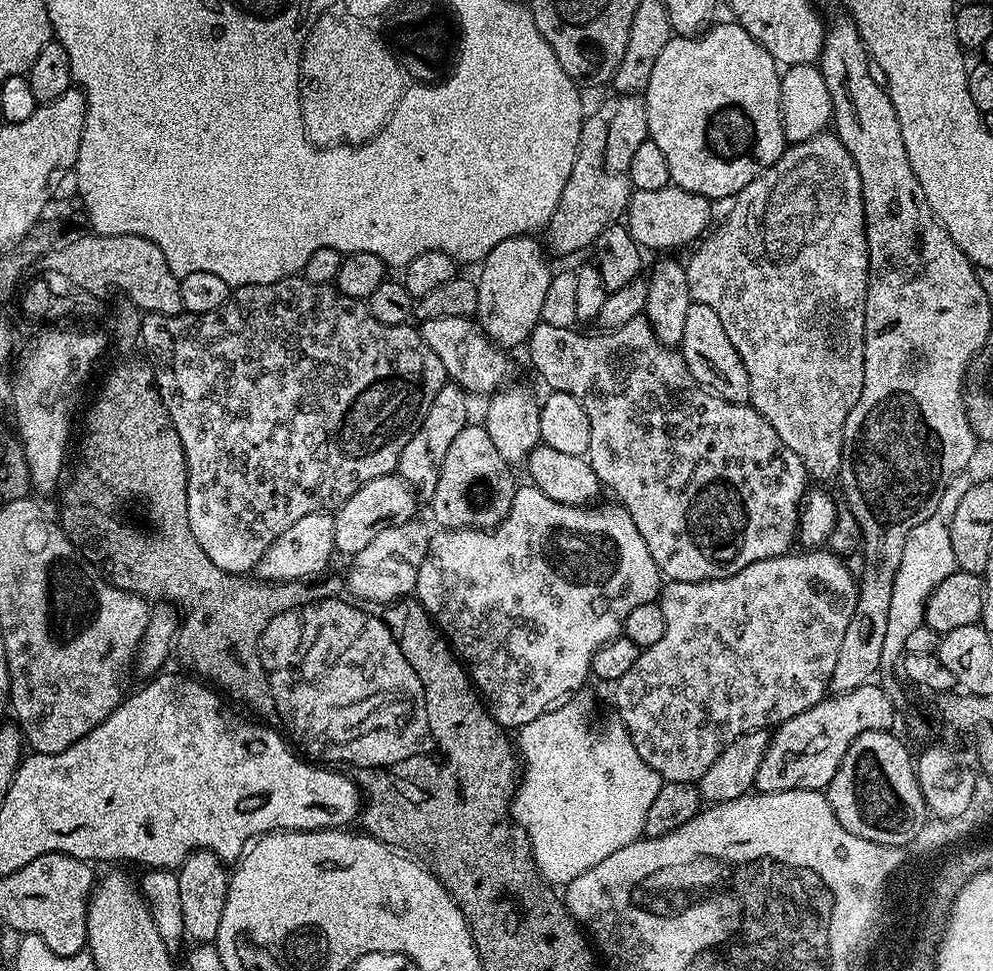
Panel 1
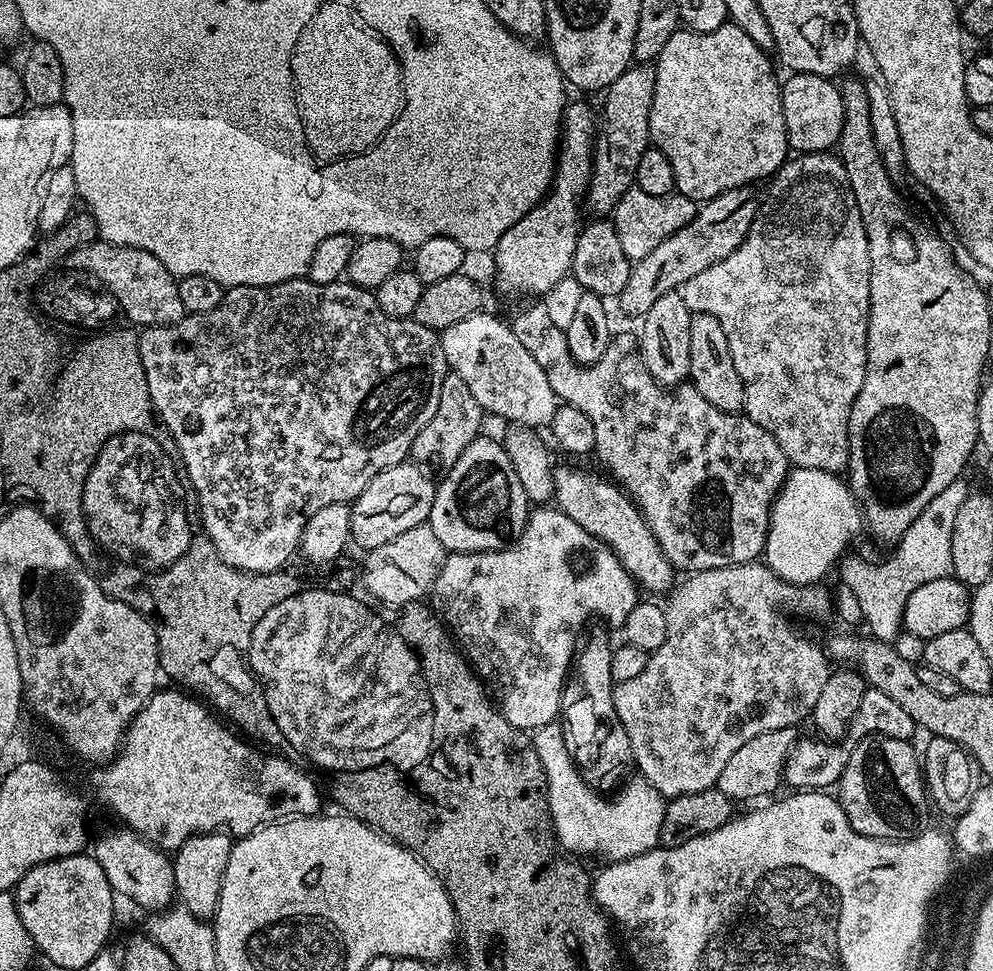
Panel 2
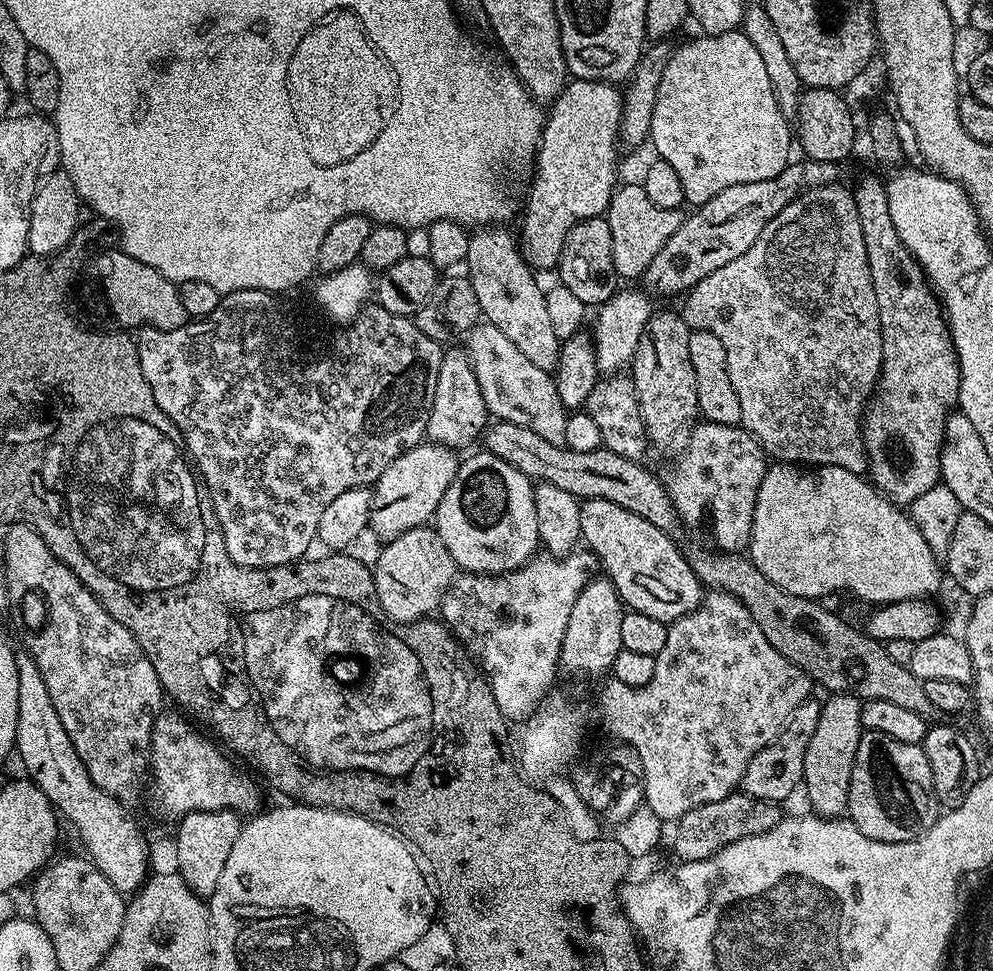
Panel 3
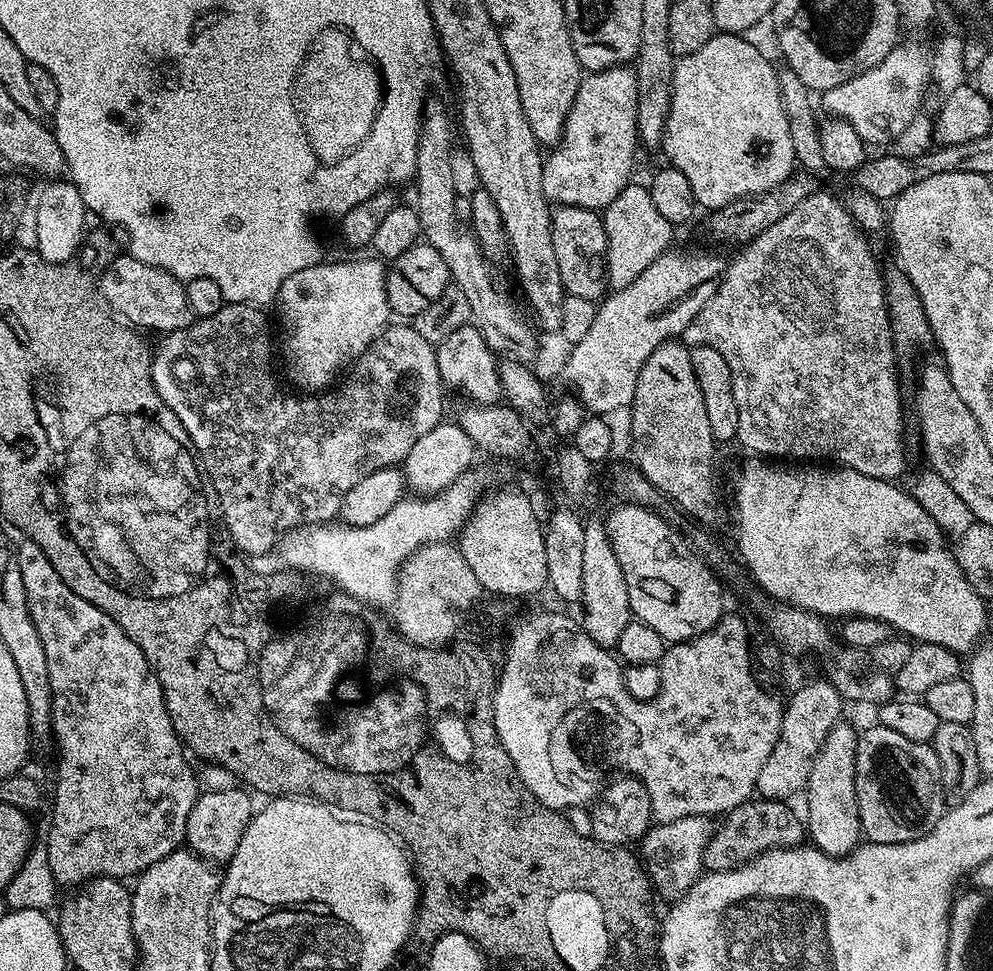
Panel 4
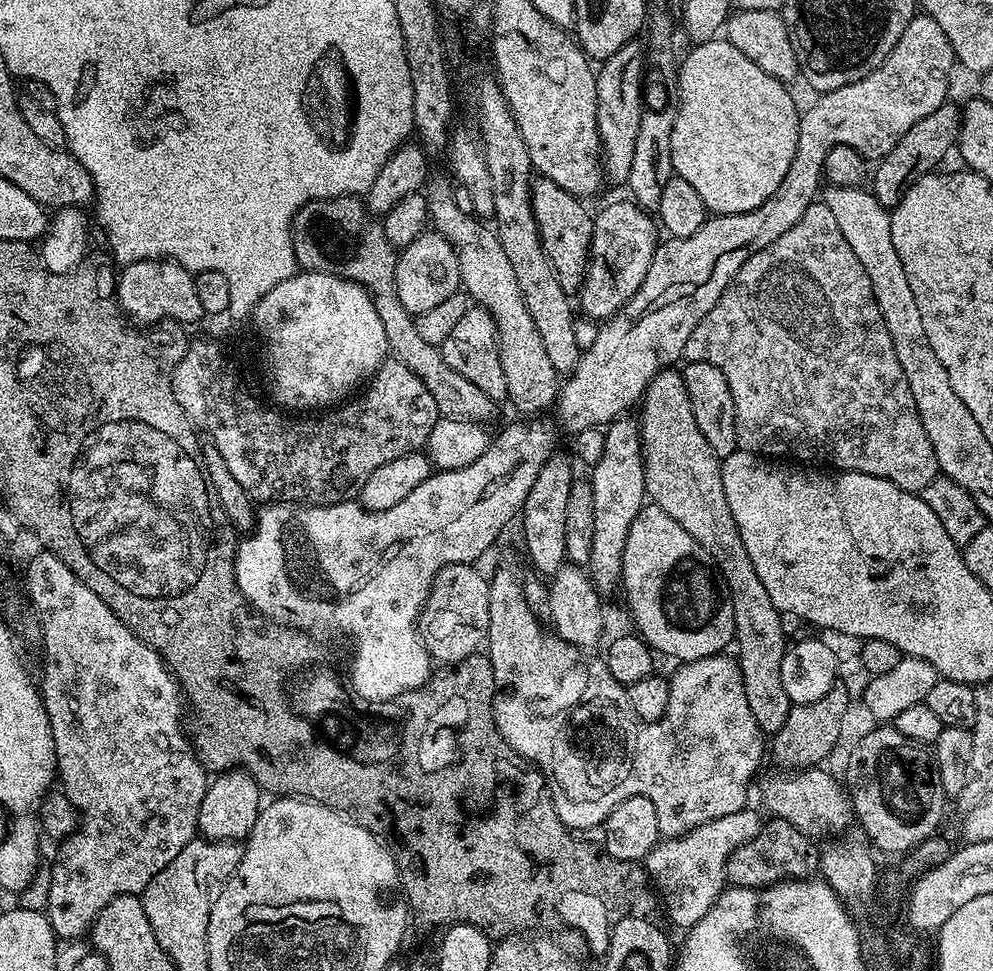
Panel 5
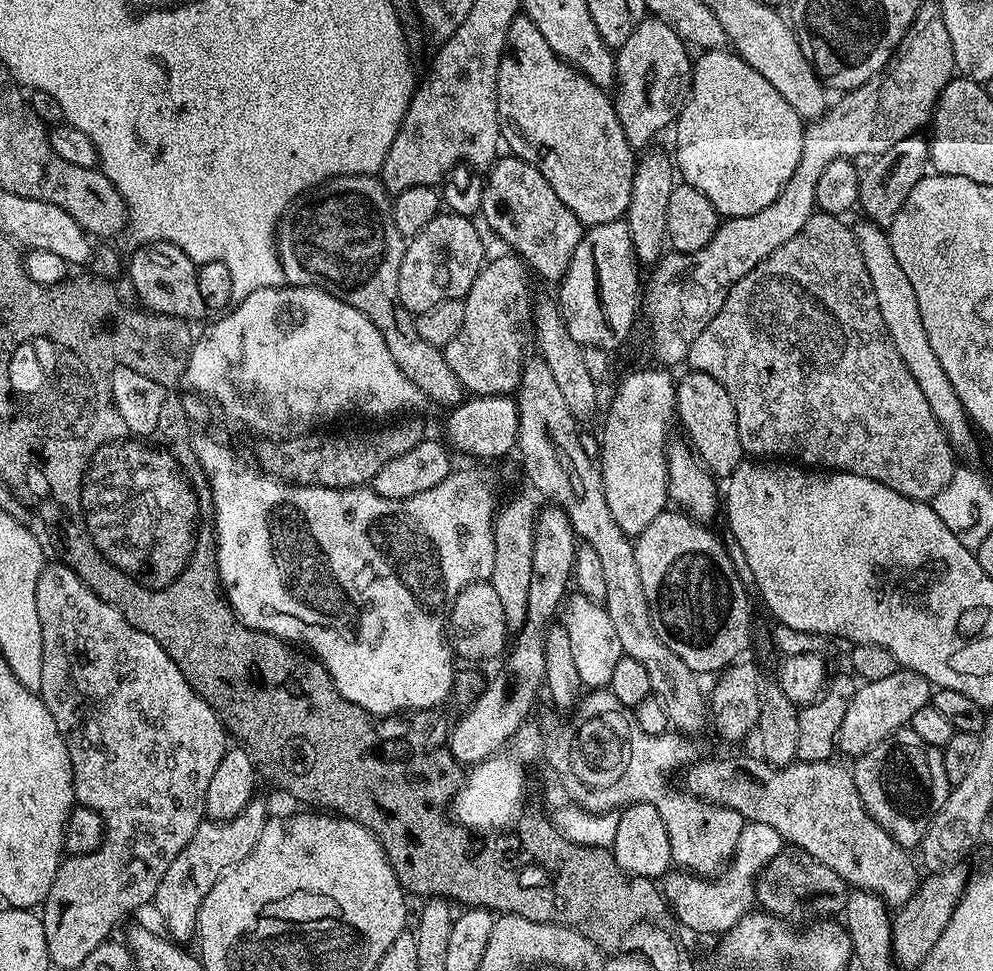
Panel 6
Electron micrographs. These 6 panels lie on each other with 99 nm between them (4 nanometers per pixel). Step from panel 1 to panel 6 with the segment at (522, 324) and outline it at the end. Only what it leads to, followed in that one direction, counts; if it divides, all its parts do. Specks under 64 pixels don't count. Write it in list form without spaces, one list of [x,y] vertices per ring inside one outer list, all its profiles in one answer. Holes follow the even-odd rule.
[[[645,15],[644,19],[638,22],[638,26],[634,30],[634,34],[630,34],[630,38],[626,38],[626,42],[621,44],[618,51],[615,53],[616,58],[616,82],[614,85],[614,103],[616,105],[616,113],[618,114],[618,122],[622,126],[622,130],[626,134],[626,138],[632,141],[633,149],[644,150],[649,147],[648,144],[656,135],[659,134],[663,128],[671,129],[677,116],[680,115],[681,108],[684,107],[688,91],[692,89],[692,65],[694,63],[693,57],[690,55],[689,45],[685,44],[684,39],[674,31],[670,26],[666,26],[666,22],[662,22],[654,15]]]

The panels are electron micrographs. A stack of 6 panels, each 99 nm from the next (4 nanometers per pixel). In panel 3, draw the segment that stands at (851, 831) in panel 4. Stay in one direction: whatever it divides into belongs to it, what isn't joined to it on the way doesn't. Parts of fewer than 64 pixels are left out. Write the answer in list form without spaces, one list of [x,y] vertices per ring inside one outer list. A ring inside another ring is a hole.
[[[838,692],[821,703],[818,727],[806,746],[804,783],[802,792],[812,803],[811,811],[821,818],[840,818],[847,813],[850,794],[850,774],[854,770],[854,758],[858,754],[858,742],[864,737],[862,701],[848,692]]]

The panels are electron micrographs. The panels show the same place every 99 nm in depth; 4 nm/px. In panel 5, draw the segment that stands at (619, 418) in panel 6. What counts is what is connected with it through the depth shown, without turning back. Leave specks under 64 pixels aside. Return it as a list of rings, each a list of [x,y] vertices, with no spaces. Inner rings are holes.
[[[632,418],[613,420],[604,428],[606,447],[602,449],[602,458],[598,458],[598,462],[590,468],[594,490],[594,546],[590,546],[586,571],[597,592],[604,598],[621,587],[626,534],[630,534],[630,522],[638,518],[646,503],[640,425],[635,419],[628,419]]]

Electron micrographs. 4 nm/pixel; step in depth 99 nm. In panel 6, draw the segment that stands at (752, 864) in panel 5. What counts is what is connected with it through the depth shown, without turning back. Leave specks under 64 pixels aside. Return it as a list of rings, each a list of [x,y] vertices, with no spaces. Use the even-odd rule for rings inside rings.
[[[784,846],[780,853],[760,872],[754,881],[754,900],[763,911],[772,913],[773,916],[787,920],[793,926],[804,926],[821,918],[832,918],[844,911],[844,897],[846,885],[830,866],[822,866],[818,858],[806,854],[806,850]]]

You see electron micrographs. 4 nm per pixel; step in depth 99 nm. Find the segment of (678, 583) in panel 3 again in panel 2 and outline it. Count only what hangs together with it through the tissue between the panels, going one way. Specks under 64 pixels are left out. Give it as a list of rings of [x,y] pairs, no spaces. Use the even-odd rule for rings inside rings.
[[[560,468],[553,471],[554,504],[561,512],[574,518],[590,534],[594,534],[622,562],[622,566],[631,574],[633,580],[645,593],[671,593],[674,587],[674,569],[672,563],[662,554],[662,546],[650,534],[644,515],[632,503],[627,492],[611,479],[603,480],[600,476],[591,476],[580,468]]]

